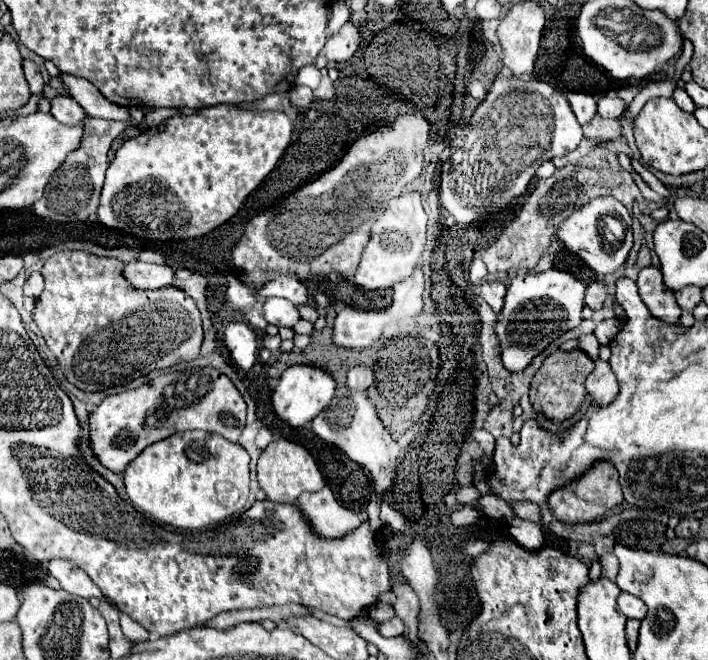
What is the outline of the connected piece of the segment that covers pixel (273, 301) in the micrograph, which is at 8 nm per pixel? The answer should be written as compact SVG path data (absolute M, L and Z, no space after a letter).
M270 297L264 303L264 317L268 323L276 325L276 327L294 327L300 319L298 309L286 301L286 299L278 299L278 297Z

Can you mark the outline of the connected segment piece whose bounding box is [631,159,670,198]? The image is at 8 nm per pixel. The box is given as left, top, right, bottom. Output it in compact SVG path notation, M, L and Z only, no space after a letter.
M631 159L634 170L642 177L644 182L655 192L661 196L668 198L670 193L668 189L651 173L647 168L643 167L639 161Z

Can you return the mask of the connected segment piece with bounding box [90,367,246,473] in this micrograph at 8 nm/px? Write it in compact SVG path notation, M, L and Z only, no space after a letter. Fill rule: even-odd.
M212 367L174 371L160 375L142 387L106 397L90 413L90 449L106 469L122 473L144 447L180 431L202 429L214 433L216 419L218 435L236 443L246 423L246 403L234 383ZM150 417L156 417L156 423L148 423Z

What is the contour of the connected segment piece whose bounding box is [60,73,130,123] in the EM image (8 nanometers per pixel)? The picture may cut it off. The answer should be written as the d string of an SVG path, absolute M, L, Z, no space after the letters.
M60 75L60 79L64 81L66 91L86 109L88 115L92 117L100 117L100 119L112 119L112 121L130 121L130 113L128 109L110 103L106 97L100 95L100 91L88 83L86 79L78 79L74 75Z

